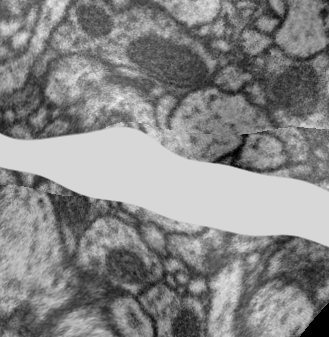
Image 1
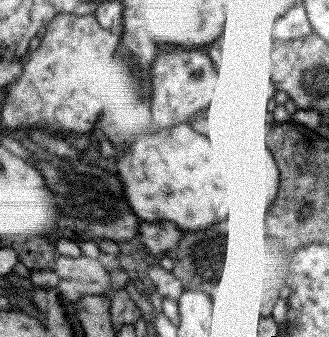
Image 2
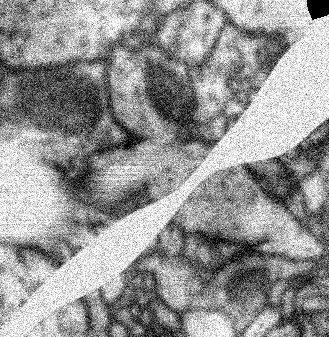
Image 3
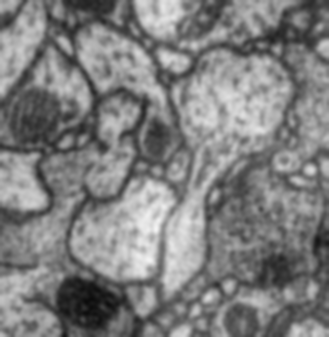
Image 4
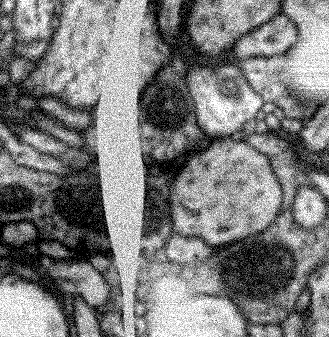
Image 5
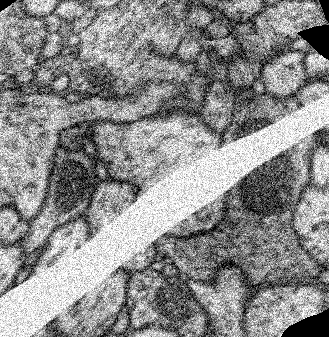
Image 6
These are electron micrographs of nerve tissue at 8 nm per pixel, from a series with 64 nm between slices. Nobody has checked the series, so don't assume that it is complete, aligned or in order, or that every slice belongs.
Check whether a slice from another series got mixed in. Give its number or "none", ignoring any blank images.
none

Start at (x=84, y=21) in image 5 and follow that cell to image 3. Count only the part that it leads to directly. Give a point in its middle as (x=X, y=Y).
(x=77, y=9)

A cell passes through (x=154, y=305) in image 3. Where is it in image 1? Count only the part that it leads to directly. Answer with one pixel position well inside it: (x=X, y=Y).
(x=269, y=23)

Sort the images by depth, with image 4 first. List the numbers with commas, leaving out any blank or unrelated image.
4, 6, 2, 5, 1, 3

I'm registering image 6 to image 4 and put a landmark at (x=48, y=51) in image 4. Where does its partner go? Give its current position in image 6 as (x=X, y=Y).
(x=139, y=323)

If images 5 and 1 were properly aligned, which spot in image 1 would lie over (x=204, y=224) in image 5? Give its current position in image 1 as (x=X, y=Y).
(x=222, y=104)

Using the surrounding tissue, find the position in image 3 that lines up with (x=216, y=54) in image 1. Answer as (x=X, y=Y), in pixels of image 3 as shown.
(x=149, y=255)

